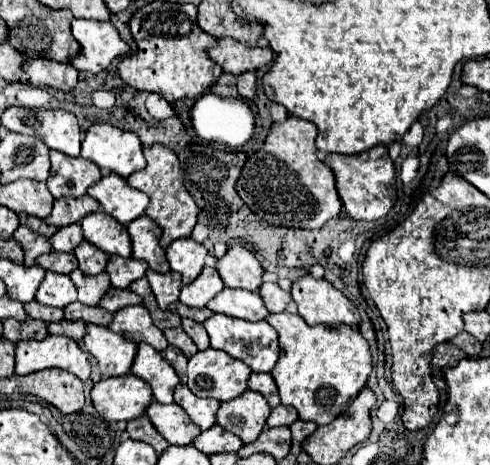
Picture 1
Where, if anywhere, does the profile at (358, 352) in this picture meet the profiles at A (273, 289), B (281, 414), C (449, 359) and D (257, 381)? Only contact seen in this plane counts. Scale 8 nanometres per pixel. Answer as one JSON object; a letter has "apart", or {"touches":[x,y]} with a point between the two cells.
{"A":{"touches":[277,312]},"B":{"touches":[293,408]},"C":"apart","D":{"touches":[276,386]}}

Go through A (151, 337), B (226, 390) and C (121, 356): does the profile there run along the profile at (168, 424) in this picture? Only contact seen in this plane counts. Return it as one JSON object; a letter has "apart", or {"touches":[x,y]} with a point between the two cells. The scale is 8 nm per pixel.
{"A":"apart","B":"apart","C":"apart"}

